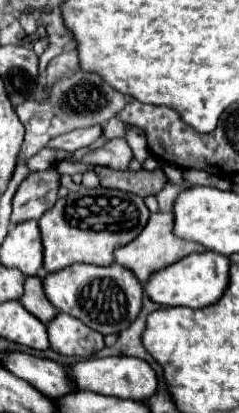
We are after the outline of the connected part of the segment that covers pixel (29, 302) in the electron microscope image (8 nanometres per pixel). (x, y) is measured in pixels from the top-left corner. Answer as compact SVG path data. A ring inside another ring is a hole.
M26 277L24 283L24 295L20 297L20 303L32 313L36 315L42 323L48 323L56 317L58 309L46 299L44 289L42 289L42 279L40 277Z

